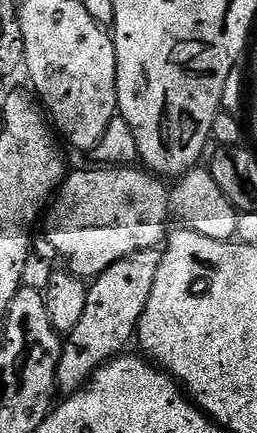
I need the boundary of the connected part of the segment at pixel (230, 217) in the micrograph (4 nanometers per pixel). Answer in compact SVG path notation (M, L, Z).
M96 165L93 168L76 171L73 175L71 172L61 183L46 215L46 237L54 245L57 256L68 262L65 263L67 270L85 281L95 279L110 269L114 261L130 257L130 253L163 244L166 239L164 222L171 207L180 211L187 230L223 243L236 238L236 206L224 198L211 170L193 169L179 176L177 183L180 184L171 195L163 178L139 166Z

